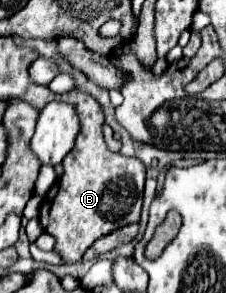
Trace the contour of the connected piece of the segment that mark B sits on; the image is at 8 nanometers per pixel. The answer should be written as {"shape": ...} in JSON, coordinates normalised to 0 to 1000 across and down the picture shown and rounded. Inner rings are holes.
{"shape":[[[310,311],[257,324],[257,338],[336,365],[363,440],[336,461],[336,495],[319,502],[310,529],[292,529],[274,549],[283,597],[230,631],[195,679],[177,761],[195,788],[248,816],[239,857],[274,877],[274,891],[336,898],[434,809],[478,802],[549,768],[611,761],[646,577],[602,536],[478,515],[451,468],[460,386],[407,324]]]}

